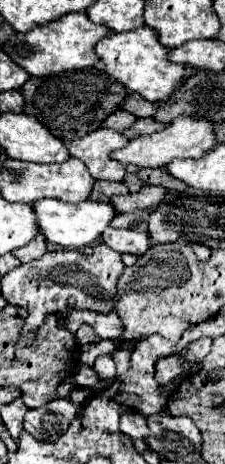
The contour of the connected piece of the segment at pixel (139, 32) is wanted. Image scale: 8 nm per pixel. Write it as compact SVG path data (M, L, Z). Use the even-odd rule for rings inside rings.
M146 26L104 36L94 46L94 52L98 60L104 64L104 72L110 78L120 82L128 92L138 92L148 102L160 102L170 98L170 92L174 92L174 88L178 88L182 78L186 78L192 70L188 66L170 64L166 60L168 50L162 48L162 44L158 44L158 36L154 36L154 32L150 32L150 28Z

